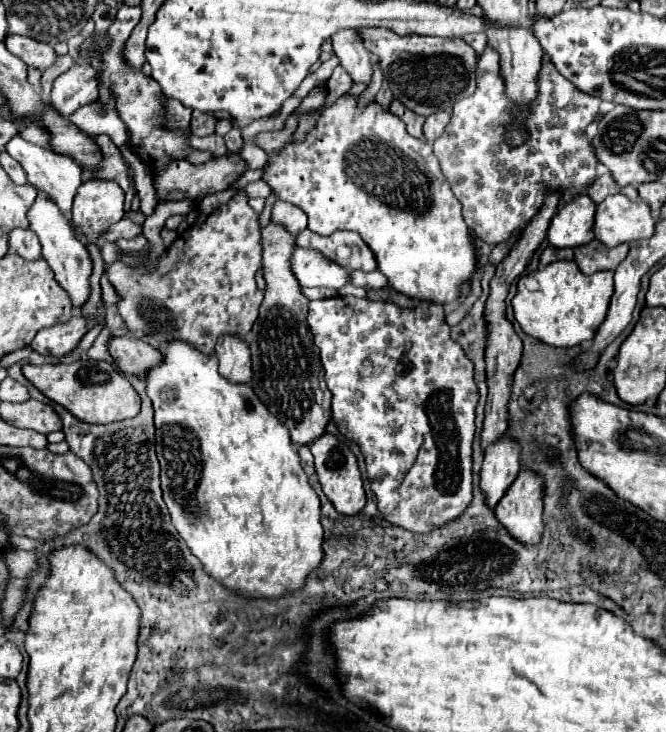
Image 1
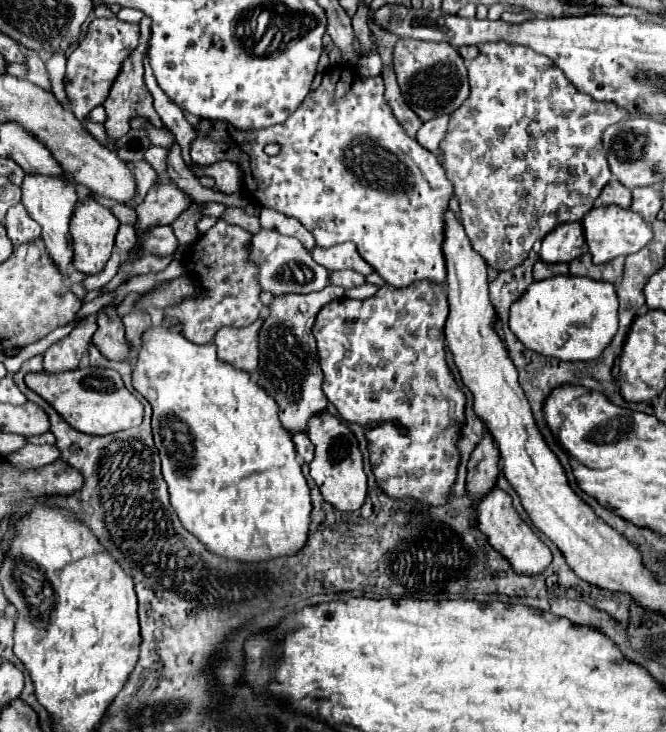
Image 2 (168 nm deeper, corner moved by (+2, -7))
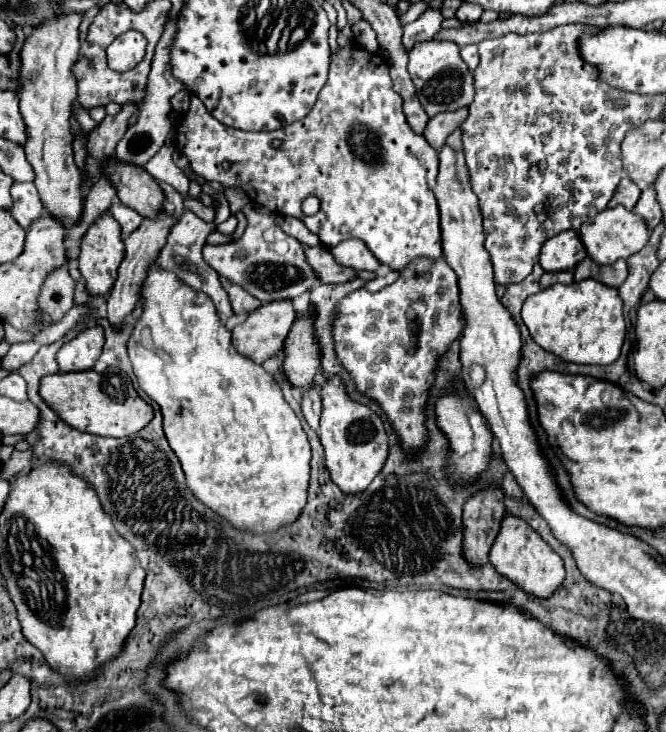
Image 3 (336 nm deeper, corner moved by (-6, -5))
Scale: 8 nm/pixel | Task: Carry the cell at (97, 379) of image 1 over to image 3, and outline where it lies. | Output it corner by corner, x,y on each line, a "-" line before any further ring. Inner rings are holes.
105,368
101,374
95,370
85,370
85,372
69,372
69,374
53,374
41,378
41,388
39,388
41,398
75,430
97,434
97,436
133,436
139,432
147,422
153,418
153,408
147,404
133,388
131,378
119,370
119,368

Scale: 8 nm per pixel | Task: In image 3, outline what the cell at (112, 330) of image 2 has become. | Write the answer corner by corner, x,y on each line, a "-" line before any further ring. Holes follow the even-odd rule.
163,210
157,218
143,218
141,226
125,240
125,258
123,258
123,262
119,266
117,280
115,280
115,284
111,288
111,296
107,300
107,320
109,320
111,326
115,326
115,328
123,326
125,324
125,318
137,306
139,296
141,296
141,286
143,286
143,282
147,278
147,272
149,272
151,264
157,260
161,248
165,246
171,226
173,226
173,216
169,216

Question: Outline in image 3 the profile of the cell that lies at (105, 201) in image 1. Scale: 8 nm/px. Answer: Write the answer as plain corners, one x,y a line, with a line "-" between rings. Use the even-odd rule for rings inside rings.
101,214
85,232
83,242
81,242
81,254
79,254
79,272
85,278
85,286
91,294
105,294
115,278
117,278
117,268
123,260
123,240
121,240
121,230
119,230
119,222
109,214

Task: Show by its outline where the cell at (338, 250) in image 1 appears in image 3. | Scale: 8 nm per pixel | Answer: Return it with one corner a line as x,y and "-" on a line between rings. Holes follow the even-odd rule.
349,238
349,240
341,242
341,244
337,244
335,248
331,248
331,254
333,254
333,258
337,262
341,262
343,266
355,268
355,270
375,272
379,268
377,258
373,258
369,248
357,238

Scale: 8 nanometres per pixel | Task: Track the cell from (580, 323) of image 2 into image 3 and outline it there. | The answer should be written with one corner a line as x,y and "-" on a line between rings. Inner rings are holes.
593,278
573,284
553,284
523,304
521,318
531,332
531,338
561,360
575,364
607,366
619,358
625,340
623,300
617,288
605,286

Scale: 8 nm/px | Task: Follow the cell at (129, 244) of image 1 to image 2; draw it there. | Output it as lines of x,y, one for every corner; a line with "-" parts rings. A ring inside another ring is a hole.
121,224
119,226
115,246
117,246
119,254
129,254
131,252
131,248
135,246
135,228
131,224

